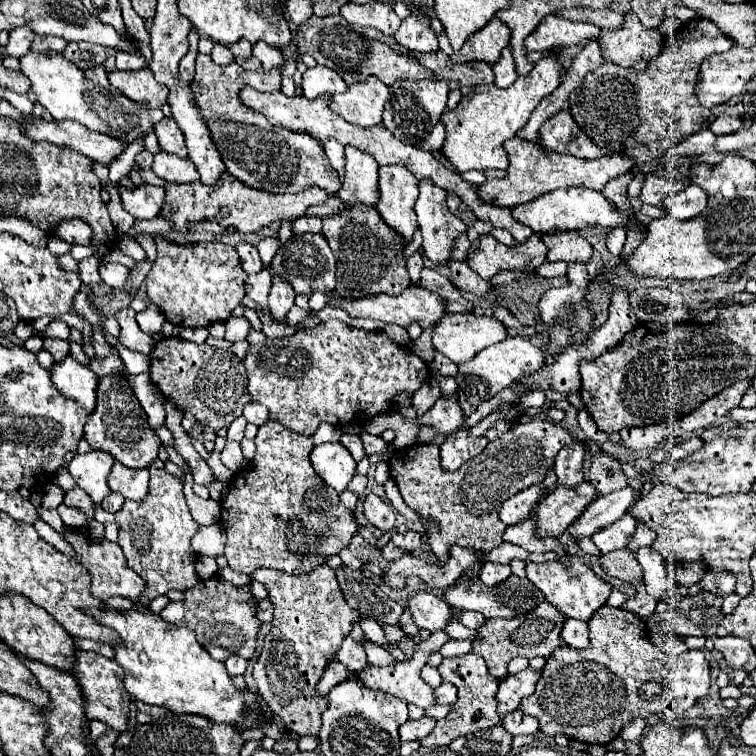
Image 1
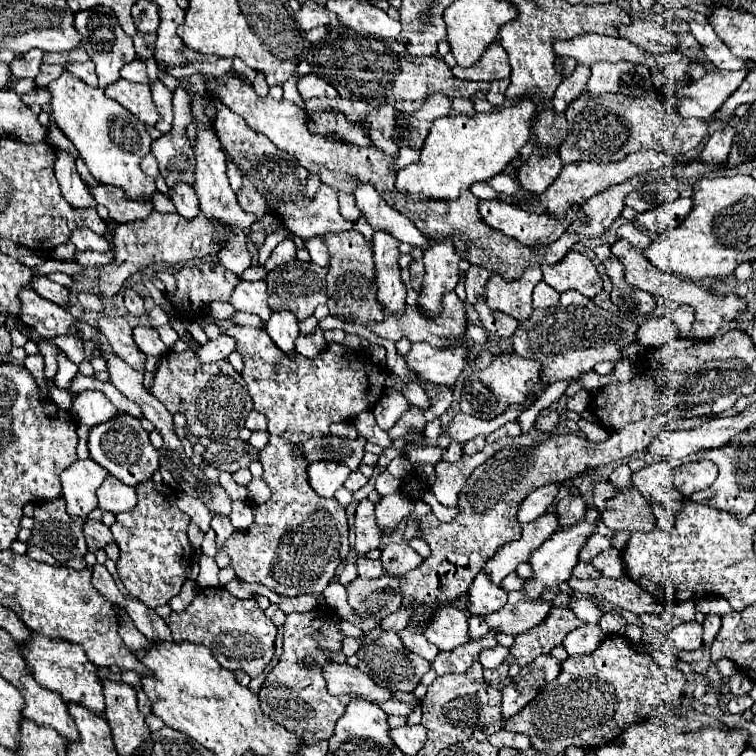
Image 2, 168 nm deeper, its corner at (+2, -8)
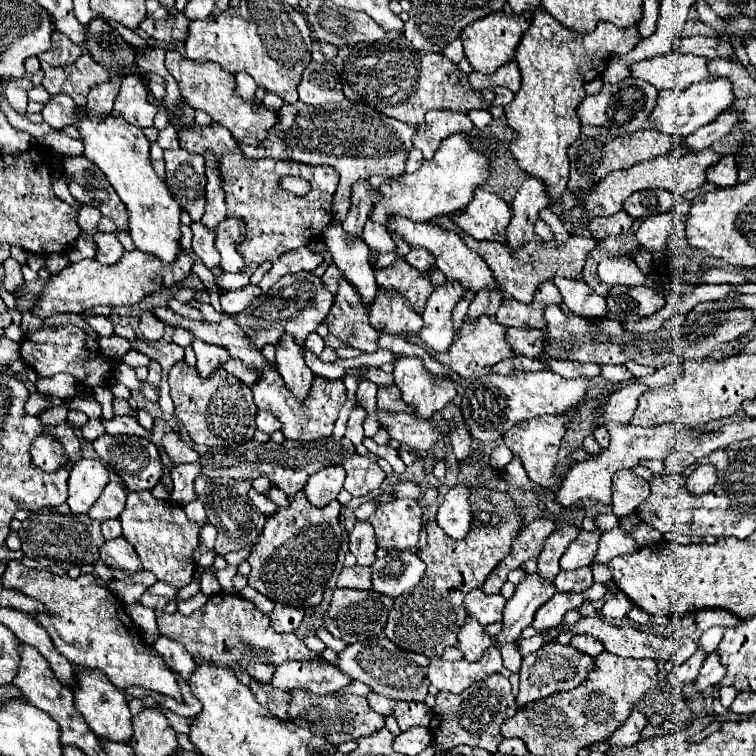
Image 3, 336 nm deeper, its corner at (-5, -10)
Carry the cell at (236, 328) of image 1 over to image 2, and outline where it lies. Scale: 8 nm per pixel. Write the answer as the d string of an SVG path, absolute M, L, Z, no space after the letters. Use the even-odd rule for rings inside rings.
M221 335L219 339L207 341L205 345L201 345L195 355L201 363L213 363L213 361L219 361L219 359L227 359L229 353L233 353L233 351L235 351L233 337Z

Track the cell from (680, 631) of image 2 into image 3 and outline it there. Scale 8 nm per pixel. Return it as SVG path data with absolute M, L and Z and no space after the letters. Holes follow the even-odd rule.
M698 645L696 653L694 653L688 661L684 661L682 665L678 665L678 667L674 669L674 677L676 677L680 683L694 681L694 679L698 677L698 673L700 673L702 663L704 663L704 649Z

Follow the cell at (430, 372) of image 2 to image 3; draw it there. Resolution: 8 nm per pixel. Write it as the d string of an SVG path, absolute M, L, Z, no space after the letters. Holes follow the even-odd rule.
M400 357L394 363L394 381L402 391L402 399L406 403L412 403L412 407L416 407L416 415L420 417L432 417L432 413L436 409L444 409L446 405L450 405L456 399L456 381L448 375L436 375L430 373L420 357Z

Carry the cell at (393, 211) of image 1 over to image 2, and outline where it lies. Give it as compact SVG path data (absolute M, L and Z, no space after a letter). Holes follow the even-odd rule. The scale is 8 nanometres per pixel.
M383 231L373 233L373 261L375 261L375 285L377 301L389 315L405 313L405 285L399 277L399 241Z

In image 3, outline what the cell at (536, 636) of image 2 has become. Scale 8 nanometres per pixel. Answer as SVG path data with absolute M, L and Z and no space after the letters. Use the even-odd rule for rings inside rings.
M582 617L576 625L570 625L570 627L558 625L558 627L554 627L554 629L550 629L550 631L544 633L544 641L546 643L556 641L558 635L564 633L564 631L568 631L572 635L582 635L582 633L584 635L592 635L594 639L598 639L604 645L606 651L610 651L610 653L614 653L618 657L634 657L634 659L646 659L646 657L650 657L650 659L656 659L656 661L668 661L676 653L676 649L678 649L678 645L674 645L674 643L670 643L670 641L666 641L666 639L662 639L658 635L644 633L644 631L638 631L638 629L632 629L632 627L614 627L614 625L604 623L598 617Z

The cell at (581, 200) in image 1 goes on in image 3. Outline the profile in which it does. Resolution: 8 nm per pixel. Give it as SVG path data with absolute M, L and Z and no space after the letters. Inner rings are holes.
M476 189L464 213L456 213L456 225L474 239L506 243L506 229L512 221L512 205L494 193Z

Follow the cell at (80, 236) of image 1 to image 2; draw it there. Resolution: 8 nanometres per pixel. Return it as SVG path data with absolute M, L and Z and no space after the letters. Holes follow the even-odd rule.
M75 229L71 235L71 243L77 247L77 251L99 251L105 253L109 251L109 241L103 235L97 235L89 229Z

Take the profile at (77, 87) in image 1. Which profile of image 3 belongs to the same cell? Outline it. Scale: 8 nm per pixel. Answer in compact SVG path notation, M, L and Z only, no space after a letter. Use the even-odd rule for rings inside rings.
M88 105L76 107L76 129L80 141L84 143L84 155L106 175L122 203L130 213L130 235L134 245L160 257L162 261L176 259L180 253L180 205L172 199L166 183L150 167L150 141L140 127L128 123L122 115L104 115L102 119L92 119L88 115Z

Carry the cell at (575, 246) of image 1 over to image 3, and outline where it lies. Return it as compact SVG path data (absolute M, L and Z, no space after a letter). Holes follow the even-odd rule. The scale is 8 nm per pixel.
M554 277L554 285L558 287L564 305L576 315L584 317L604 317L608 313L606 299L598 295L594 289L584 279L564 279L564 277Z

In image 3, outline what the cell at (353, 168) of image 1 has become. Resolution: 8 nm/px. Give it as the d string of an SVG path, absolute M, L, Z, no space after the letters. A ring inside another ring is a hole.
M390 215L388 217L388 229L404 239L410 247L424 247L432 253L434 257L434 265L446 275L446 279L456 279L462 283L464 289L470 289L472 293L480 291L480 287L484 289L490 289L490 287L498 287L496 281L492 279L492 271L488 271L484 259L480 259L480 255L476 255L474 251L470 251L466 247L466 243L462 241L460 235L452 233L452 231L444 231L444 229L438 229L438 227L432 227L428 223L416 223L416 221L410 221L402 215Z

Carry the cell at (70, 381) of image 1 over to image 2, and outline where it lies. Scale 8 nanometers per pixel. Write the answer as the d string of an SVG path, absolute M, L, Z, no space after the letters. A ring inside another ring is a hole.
M81 391L81 393L77 393L71 413L79 423L83 423L87 427L105 423L105 421L113 419L115 415L119 415L115 405L99 391Z

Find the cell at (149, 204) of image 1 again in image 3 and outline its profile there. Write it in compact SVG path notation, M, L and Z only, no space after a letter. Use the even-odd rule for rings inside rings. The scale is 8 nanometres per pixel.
M66 157L62 167L70 193L76 201L98 207L104 217L128 231L128 209L120 203L120 199L116 199L112 185L104 179L104 175L100 175L100 171L96 171L96 167L92 167L92 163L88 163L86 157Z

